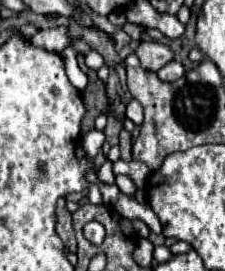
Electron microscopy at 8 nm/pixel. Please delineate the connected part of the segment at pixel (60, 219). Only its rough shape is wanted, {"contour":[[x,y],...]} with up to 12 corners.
{"contour":[[65,197],[57,201],[57,235],[75,253],[77,241]]}

